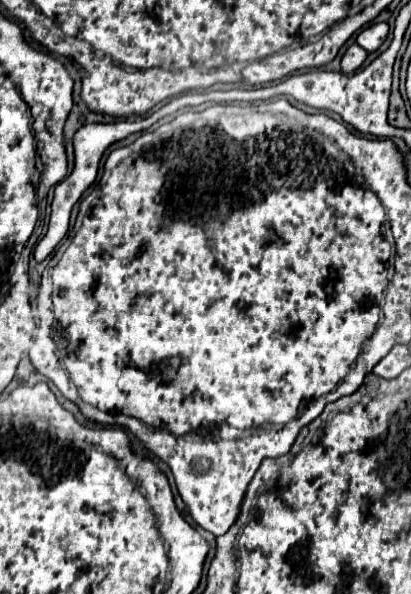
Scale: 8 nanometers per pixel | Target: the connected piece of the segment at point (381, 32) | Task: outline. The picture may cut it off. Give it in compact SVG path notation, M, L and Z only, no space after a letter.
M379 22L379 24L371 24L367 26L365 30L359 32L357 36L357 44L361 48L365 48L367 52L375 52L387 38L387 32L389 32L389 26L385 22Z

